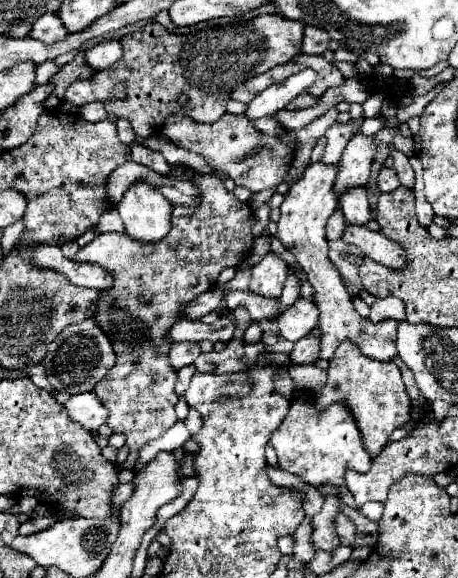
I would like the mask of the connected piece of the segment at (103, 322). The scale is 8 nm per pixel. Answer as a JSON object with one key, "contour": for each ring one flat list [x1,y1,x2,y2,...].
{"contour":[[174,166,170,176,194,180,198,188,202,190,202,204,200,206,174,206,172,230,164,240,154,242,154,244,142,244,142,242,132,240,126,234,114,234,114,232,98,234,98,238,82,246,74,256,76,262,92,262,112,274,112,286,108,290,102,290,98,296,96,310,94,310,94,322,98,322,98,326,110,338,114,354,116,354,116,364,108,370,106,378,96,384,94,392,100,398,100,402,110,410,108,426,114,432,120,432,126,436,126,446,130,448,130,454,128,454,128,460,122,464,124,468,134,468,140,448,148,440,160,438,178,420,174,412,174,406,178,402,178,394,174,392,176,370,170,366,170,360,166,358,166,352,170,350,170,346,162,342,162,334,166,334,166,330,170,330,170,326,178,322,178,310,182,310,186,302,192,302,198,294,208,292,216,284,216,278,220,276,224,268,228,266,238,268,240,264,244,264,254,246,252,208,246,202,238,202,234,194,224,188,224,182,218,176,214,174,192,176,190,170,184,174,180,166]]}

